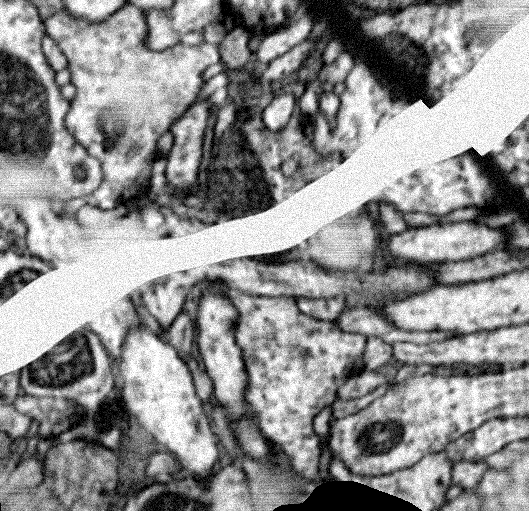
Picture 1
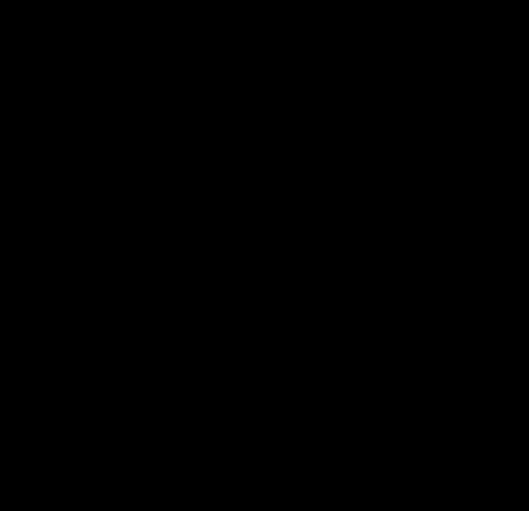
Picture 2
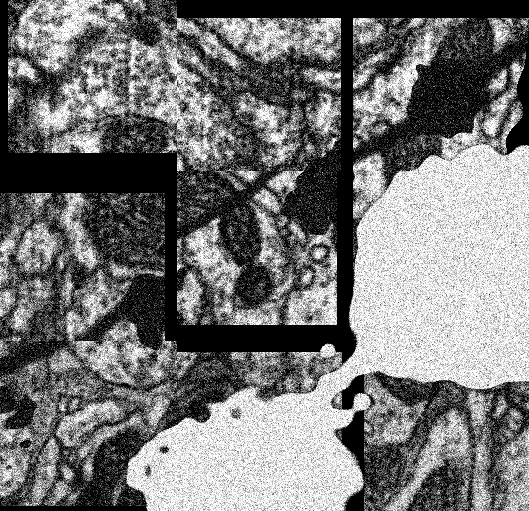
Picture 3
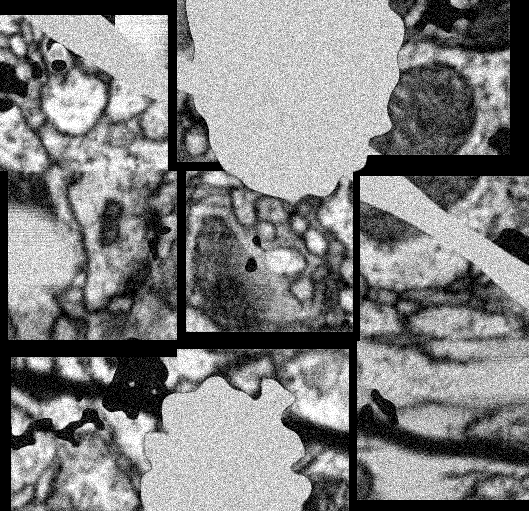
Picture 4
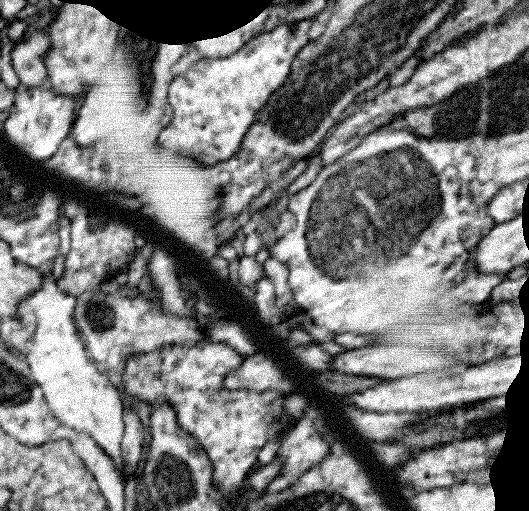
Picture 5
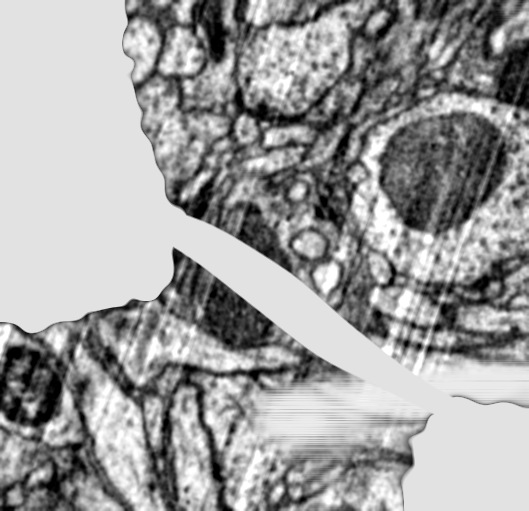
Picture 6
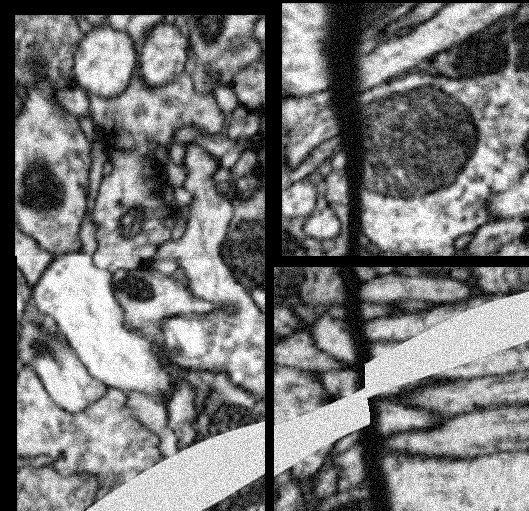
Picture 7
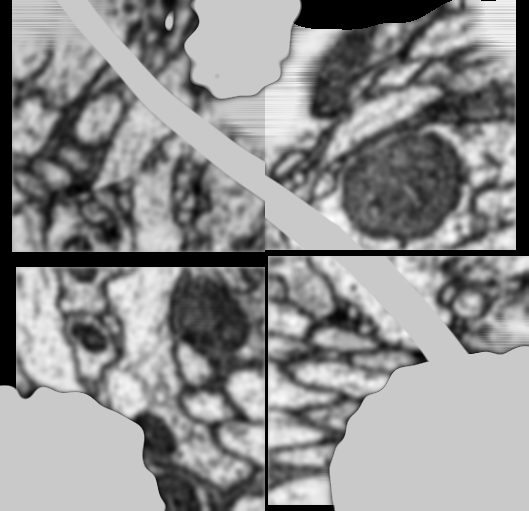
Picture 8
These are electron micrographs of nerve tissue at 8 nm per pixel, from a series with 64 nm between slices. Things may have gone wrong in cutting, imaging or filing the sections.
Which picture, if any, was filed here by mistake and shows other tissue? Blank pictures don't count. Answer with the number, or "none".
3

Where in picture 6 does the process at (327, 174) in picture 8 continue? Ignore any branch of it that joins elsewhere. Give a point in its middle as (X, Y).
(355, 175)

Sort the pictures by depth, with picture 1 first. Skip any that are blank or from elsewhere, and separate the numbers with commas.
1, 6, 4, 5, 7, 8

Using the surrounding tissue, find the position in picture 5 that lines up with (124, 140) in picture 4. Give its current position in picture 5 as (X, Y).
(91, 164)

